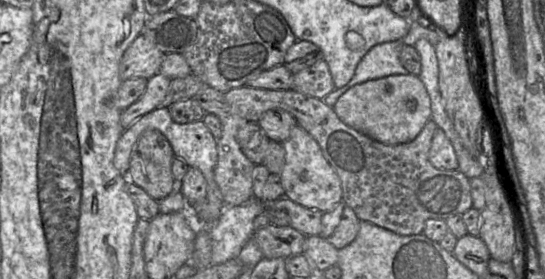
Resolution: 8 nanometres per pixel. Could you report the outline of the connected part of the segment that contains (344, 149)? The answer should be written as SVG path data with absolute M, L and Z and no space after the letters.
M242 86L225 92L225 98L231 109L248 122L258 122L263 113L272 109L289 112L296 119L297 125L306 130L319 144L323 156L340 178L342 201L355 212L360 221L370 222L401 236L410 236L421 234L429 219L445 221L451 216L462 215L472 207L469 178L458 169L437 169L429 161L428 154L433 134L437 128L432 119L427 121L412 141L386 145L343 123L333 107L326 105L322 99L294 90L267 90Z

